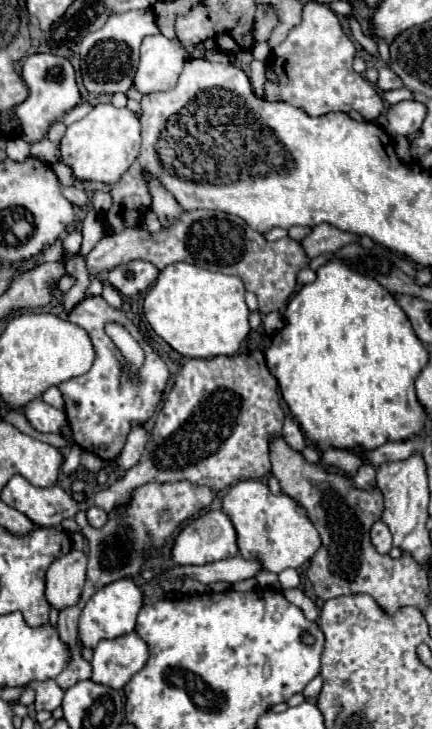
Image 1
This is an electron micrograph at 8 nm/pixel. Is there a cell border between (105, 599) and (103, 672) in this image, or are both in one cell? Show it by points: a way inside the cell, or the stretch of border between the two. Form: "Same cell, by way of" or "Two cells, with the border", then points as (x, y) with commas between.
Two cells, with the border (94, 650), (100, 640), (118, 638), (118, 636), (124, 636), (124, 634), (130, 634), (130, 632), (135, 631)

